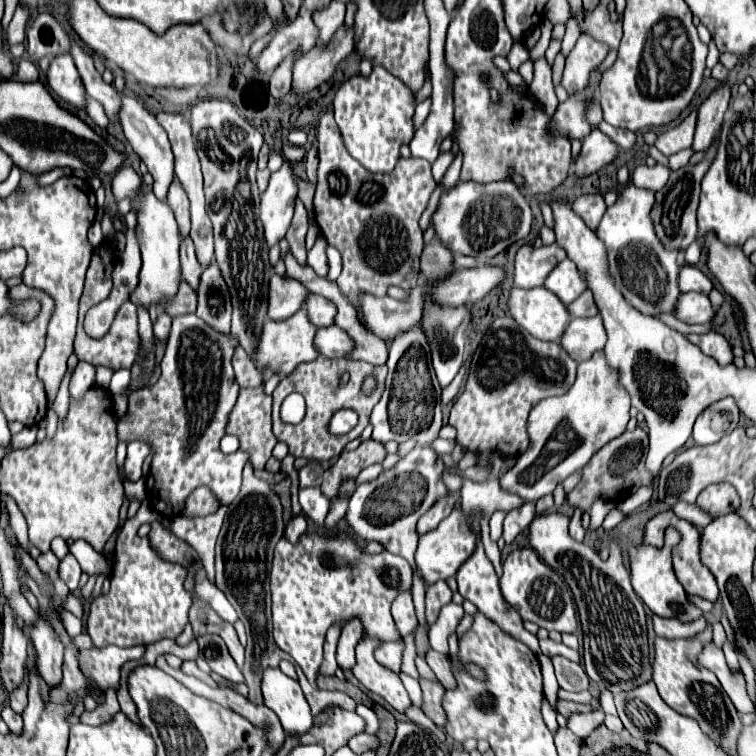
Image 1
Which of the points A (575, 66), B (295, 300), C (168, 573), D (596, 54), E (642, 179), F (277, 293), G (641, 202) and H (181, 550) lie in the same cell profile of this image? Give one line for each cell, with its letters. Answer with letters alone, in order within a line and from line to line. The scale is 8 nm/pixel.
A D
B F
C
E
G
H

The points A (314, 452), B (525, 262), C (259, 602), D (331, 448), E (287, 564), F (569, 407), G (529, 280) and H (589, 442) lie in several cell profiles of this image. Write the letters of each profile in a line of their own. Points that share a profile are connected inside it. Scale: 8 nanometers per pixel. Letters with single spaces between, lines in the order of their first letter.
A D
B G
C
E
F H

